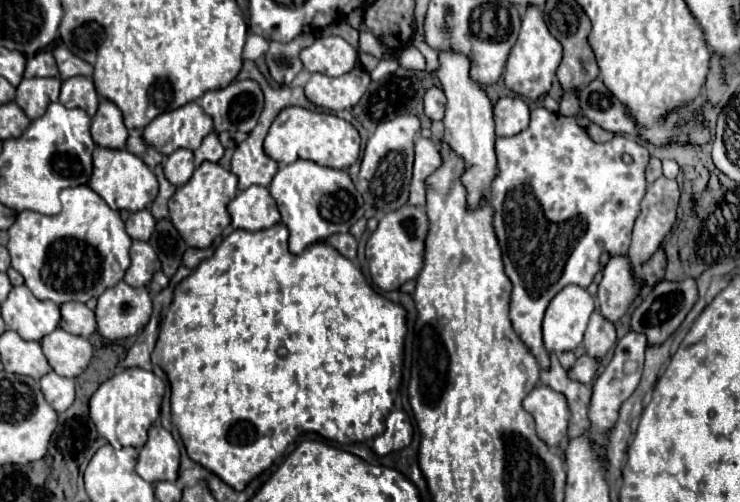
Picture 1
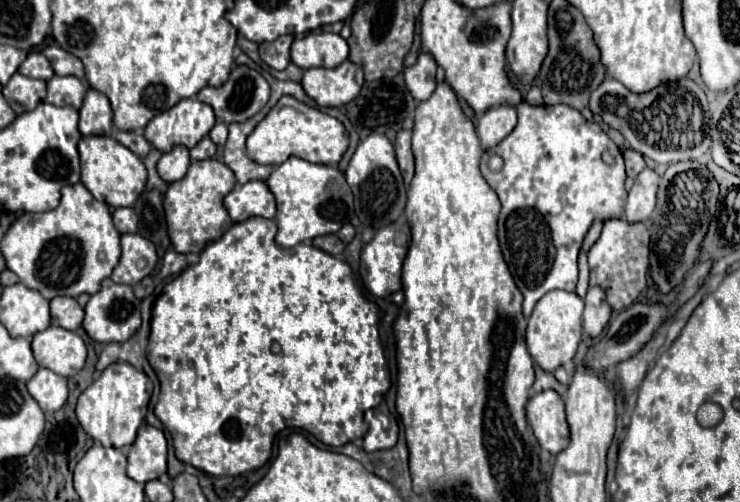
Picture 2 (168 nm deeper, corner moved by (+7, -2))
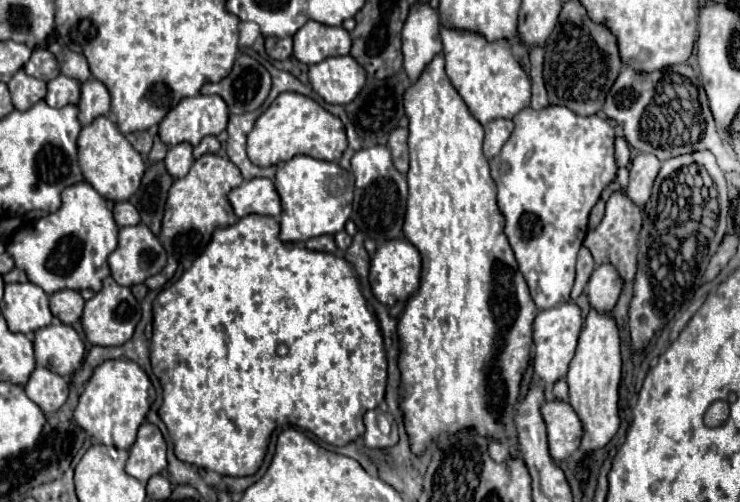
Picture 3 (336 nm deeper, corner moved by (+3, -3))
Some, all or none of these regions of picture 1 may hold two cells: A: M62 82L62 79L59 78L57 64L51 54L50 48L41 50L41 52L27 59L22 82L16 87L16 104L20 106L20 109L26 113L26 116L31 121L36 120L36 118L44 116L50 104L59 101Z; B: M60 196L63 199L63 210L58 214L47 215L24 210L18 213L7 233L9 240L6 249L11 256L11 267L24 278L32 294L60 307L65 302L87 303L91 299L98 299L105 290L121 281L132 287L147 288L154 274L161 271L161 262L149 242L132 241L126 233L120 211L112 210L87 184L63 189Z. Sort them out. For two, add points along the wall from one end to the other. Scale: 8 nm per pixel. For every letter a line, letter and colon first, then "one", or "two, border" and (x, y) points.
A: two, border (58, 77), (38, 76), (23, 78)
B: two, border (132, 241), (128, 252), (130, 263), (123, 274), (123, 280)

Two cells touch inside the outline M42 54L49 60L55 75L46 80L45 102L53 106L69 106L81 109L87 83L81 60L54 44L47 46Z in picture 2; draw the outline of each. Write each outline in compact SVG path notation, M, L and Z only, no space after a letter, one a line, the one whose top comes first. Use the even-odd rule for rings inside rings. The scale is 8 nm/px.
M54 44L47 46L42 54L49 60L56 76L76 76L81 81L85 81L85 72L81 60L73 56L70 52Z
M56 76L46 80L45 102L53 106L69 106L77 111L81 109L85 93L87 93L87 83L79 80L76 76Z

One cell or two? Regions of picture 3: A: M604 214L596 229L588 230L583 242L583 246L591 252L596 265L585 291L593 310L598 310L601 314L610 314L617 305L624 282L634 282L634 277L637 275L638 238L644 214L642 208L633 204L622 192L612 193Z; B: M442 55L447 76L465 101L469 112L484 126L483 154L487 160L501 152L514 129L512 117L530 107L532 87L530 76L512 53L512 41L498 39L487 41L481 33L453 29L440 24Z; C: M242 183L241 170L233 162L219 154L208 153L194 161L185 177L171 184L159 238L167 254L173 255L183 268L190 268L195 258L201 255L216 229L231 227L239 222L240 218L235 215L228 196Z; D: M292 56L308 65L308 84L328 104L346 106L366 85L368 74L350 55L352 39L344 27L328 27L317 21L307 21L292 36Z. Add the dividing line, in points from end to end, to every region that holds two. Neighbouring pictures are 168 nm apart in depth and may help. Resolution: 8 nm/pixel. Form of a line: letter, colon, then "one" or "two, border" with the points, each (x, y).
A: two, border (596, 266), (599, 264), (610, 264), (624, 281)
B: two, border (511, 118), (493, 118), (484, 126)
C: one
D: two, border (349, 55), (329, 56), (308, 66)

